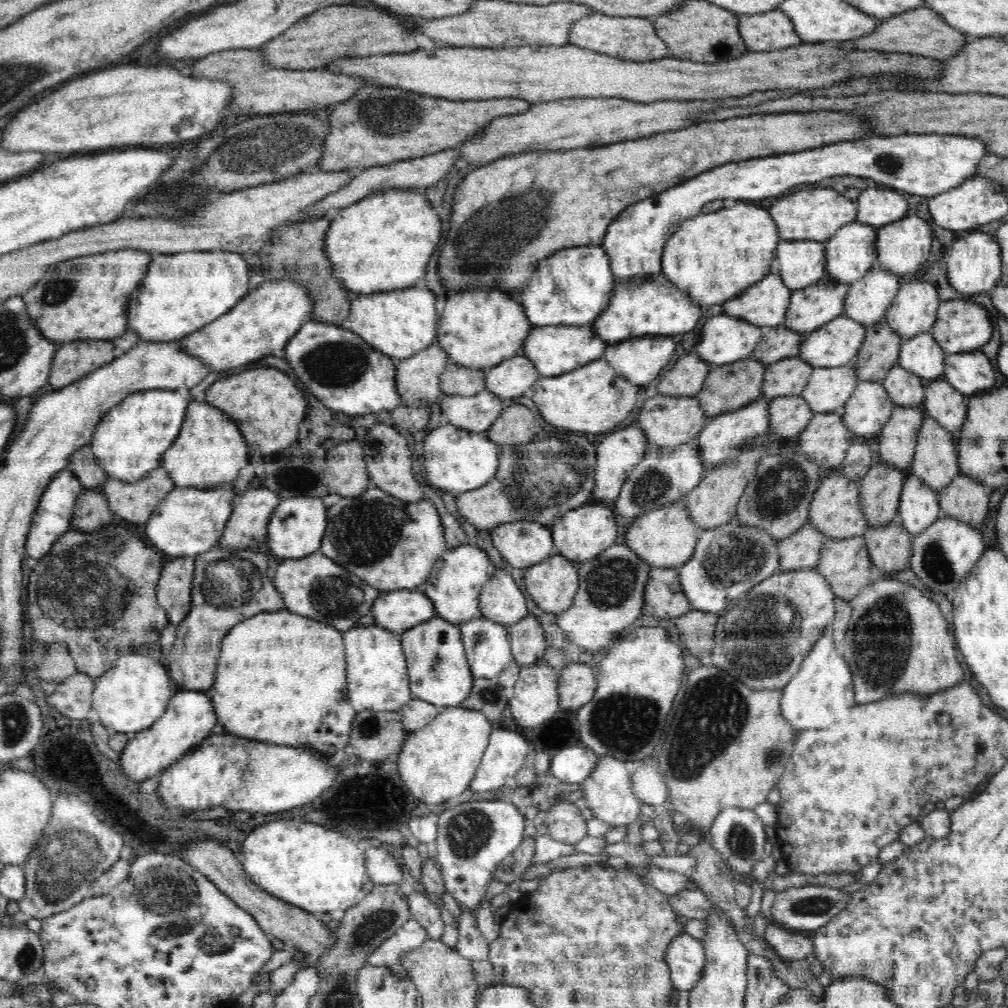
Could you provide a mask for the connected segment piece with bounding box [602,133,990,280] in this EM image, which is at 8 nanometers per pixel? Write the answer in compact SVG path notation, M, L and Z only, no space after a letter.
M914 134L898 136L863 137L796 152L782 156L768 156L762 160L744 160L714 168L688 179L680 186L654 194L638 204L632 204L622 212L608 228L602 247L610 257L610 267L616 278L646 277L660 273L663 248L678 222L700 214L706 202L720 198L748 200L780 196L788 190L796 190L800 184L820 182L828 176L862 176L872 178L877 184L890 189L933 197L956 188L971 179L984 156L990 155L986 143L978 137L939 134Z

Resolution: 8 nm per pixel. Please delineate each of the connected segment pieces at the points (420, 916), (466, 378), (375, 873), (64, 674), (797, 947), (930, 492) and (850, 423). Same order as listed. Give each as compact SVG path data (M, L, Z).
M407 892L406 900L411 918L416 919L426 930L431 939L438 939L444 934L445 924L440 917L440 907L432 897L420 892Z
M449 362L442 372L440 388L444 396L472 396L486 389L485 373L482 369L470 369Z
M374 844L365 852L367 878L375 885L398 885L402 882L402 866L382 847Z
M66 643L47 645L47 655L37 667L37 676L41 681L59 684L76 672L75 660L70 656Z
M772 922L765 929L765 940L786 963L806 959L814 950L814 941L806 935L792 934L788 928Z
M914 474L905 479L898 506L897 522L910 533L910 536L925 531L942 516L937 493Z
M860 379L840 412L842 421L855 434L855 439L864 438L874 442L895 406L881 382Z

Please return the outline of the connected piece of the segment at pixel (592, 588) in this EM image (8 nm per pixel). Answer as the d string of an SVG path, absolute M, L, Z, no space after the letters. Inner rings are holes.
M614 543L599 556L576 567L579 586L574 602L557 615L556 623L570 643L594 653L612 645L642 616L645 586L653 566L642 561L628 545Z

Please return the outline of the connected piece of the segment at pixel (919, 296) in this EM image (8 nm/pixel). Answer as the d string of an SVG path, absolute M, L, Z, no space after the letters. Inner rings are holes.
M930 277L923 278L919 282L901 284L898 295L886 312L884 320L903 340L914 338L922 332L930 333L937 319L938 301L937 286Z

